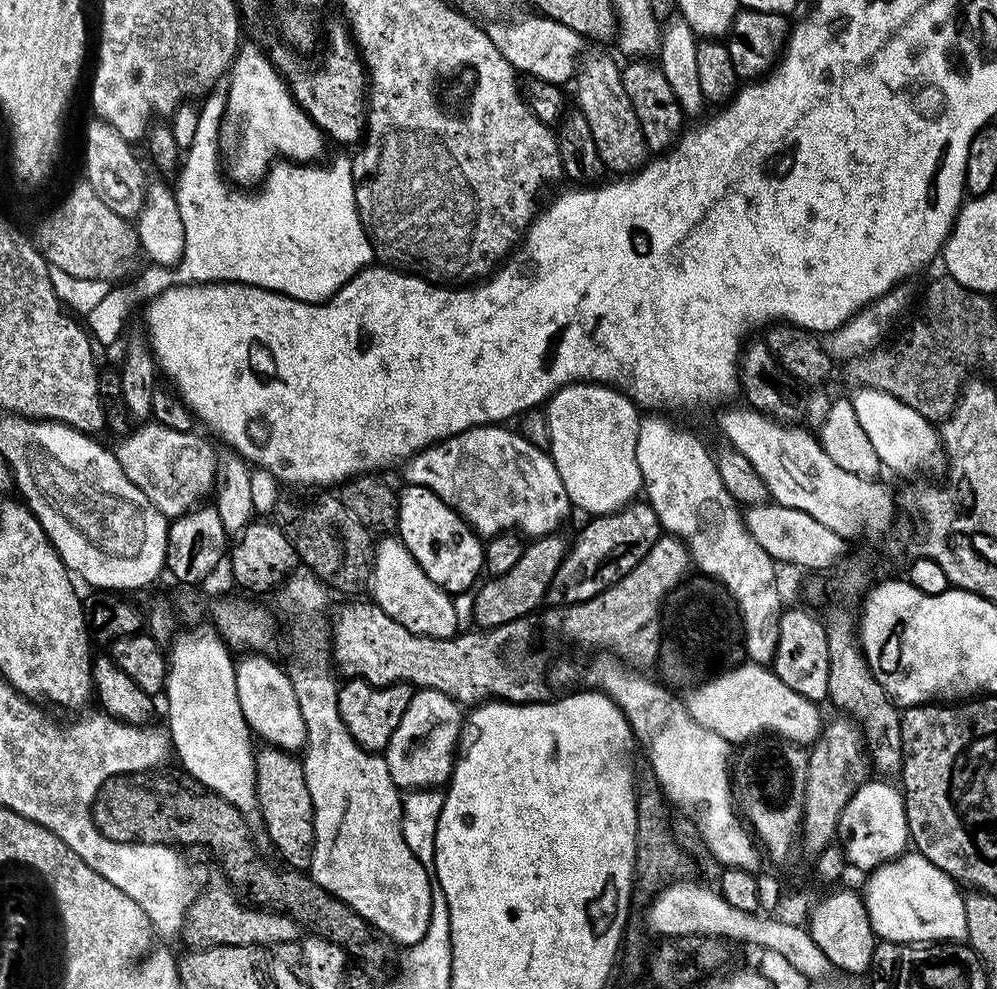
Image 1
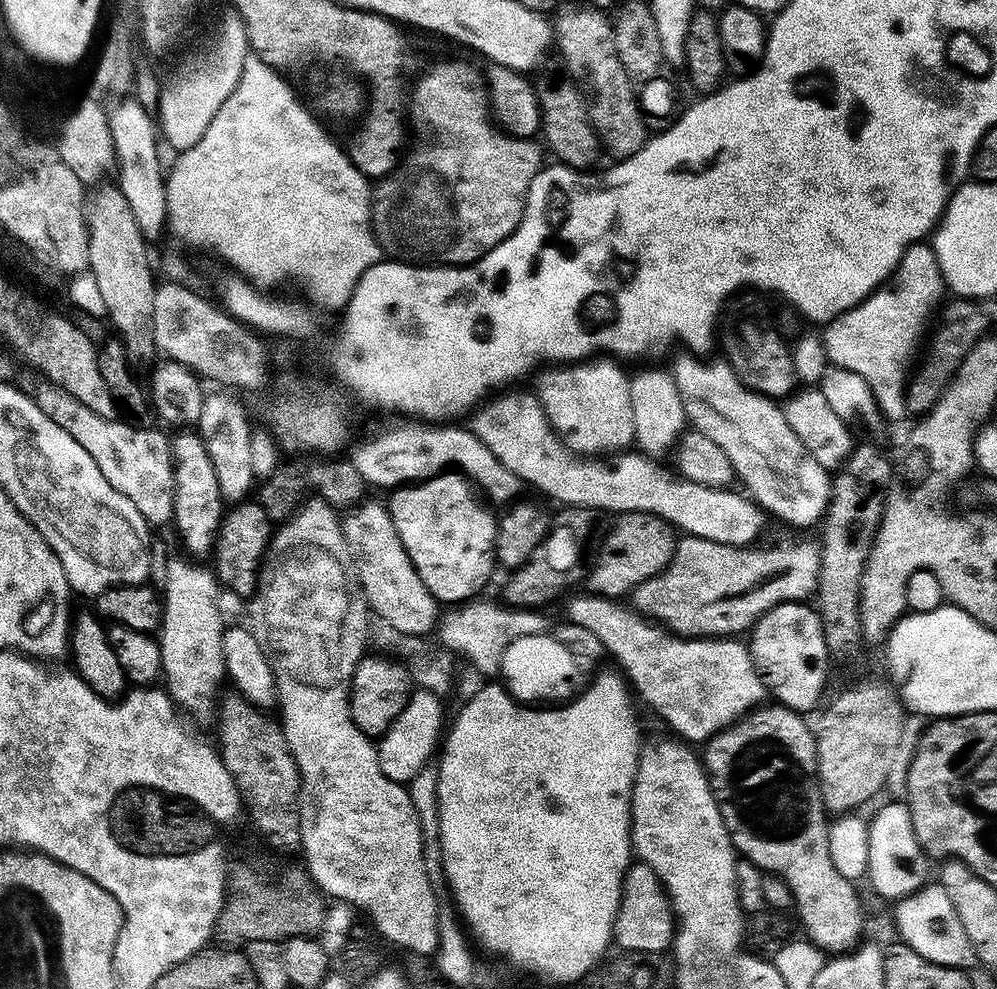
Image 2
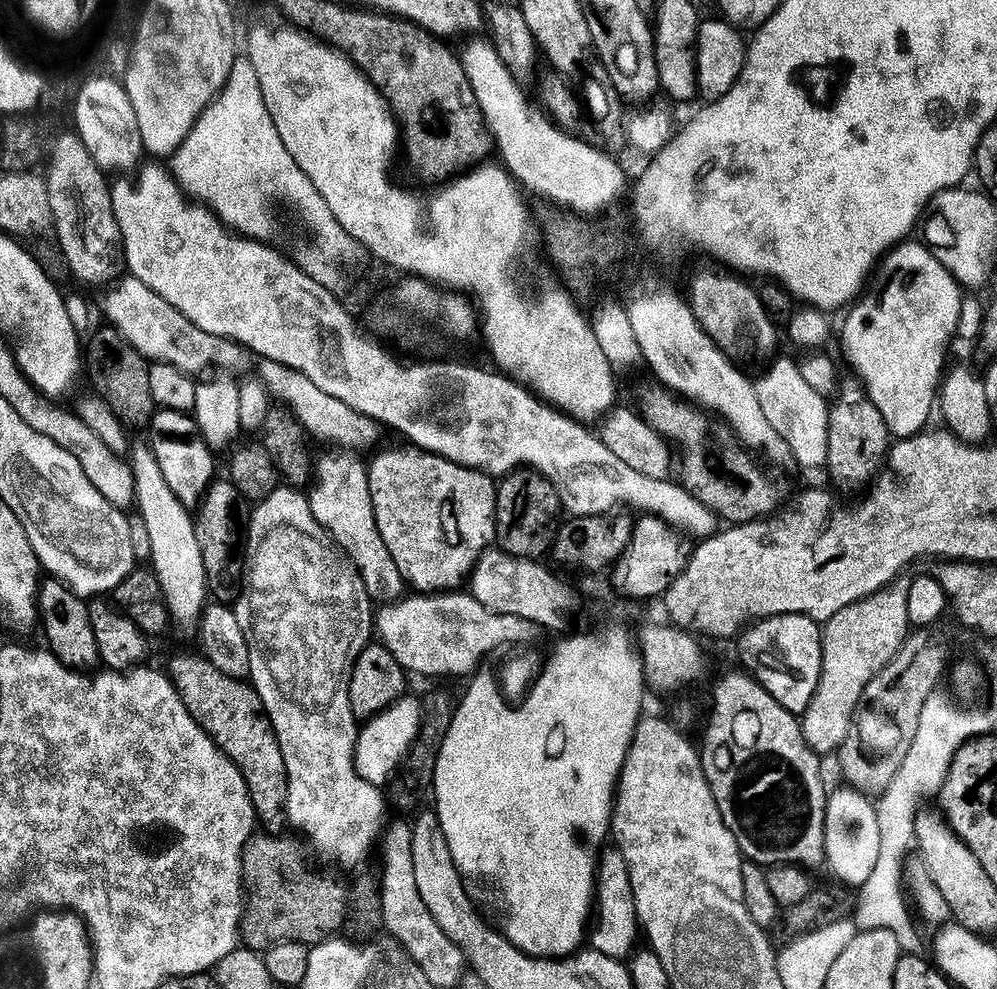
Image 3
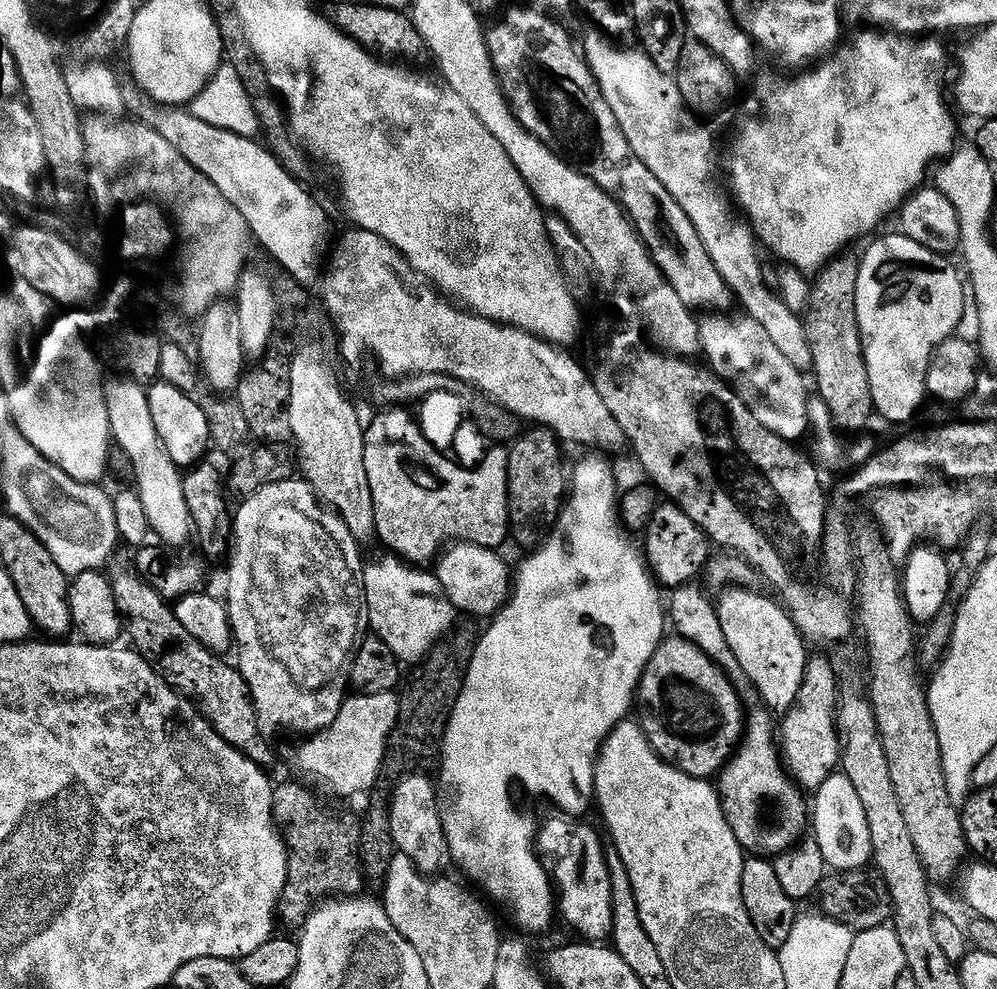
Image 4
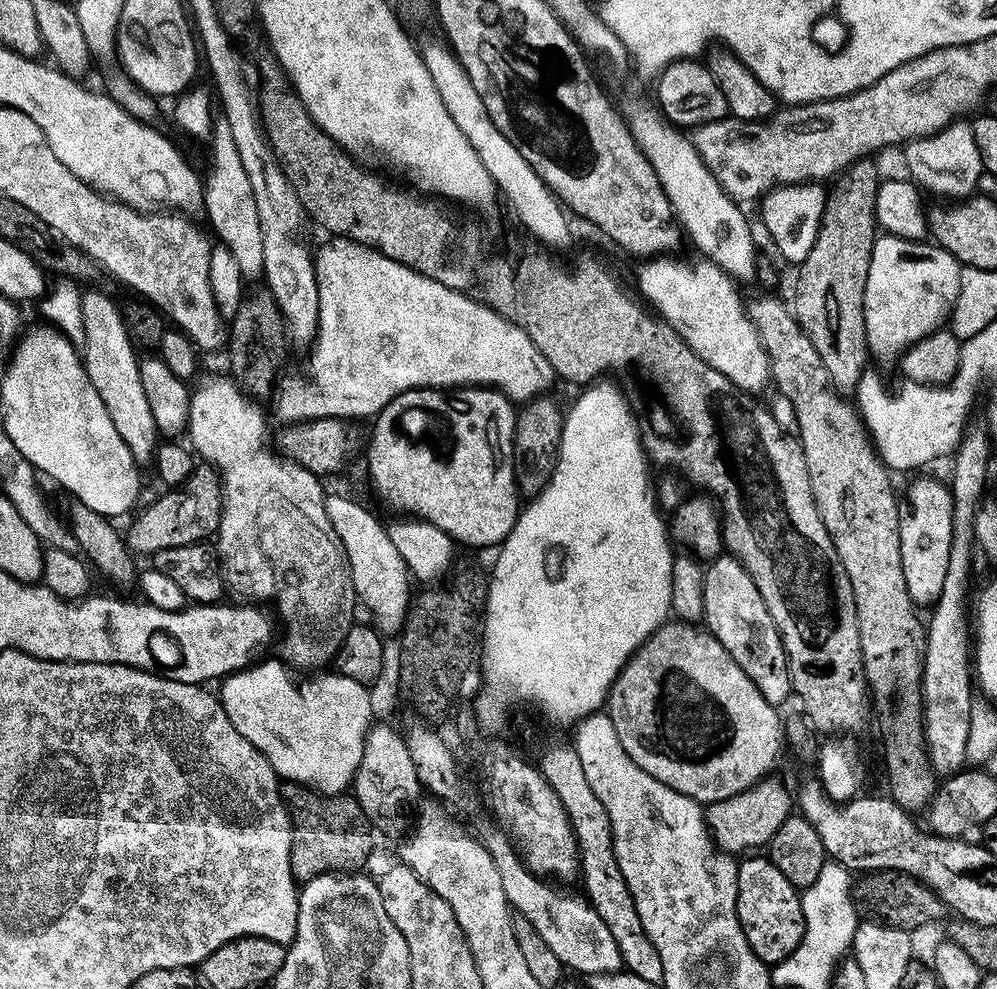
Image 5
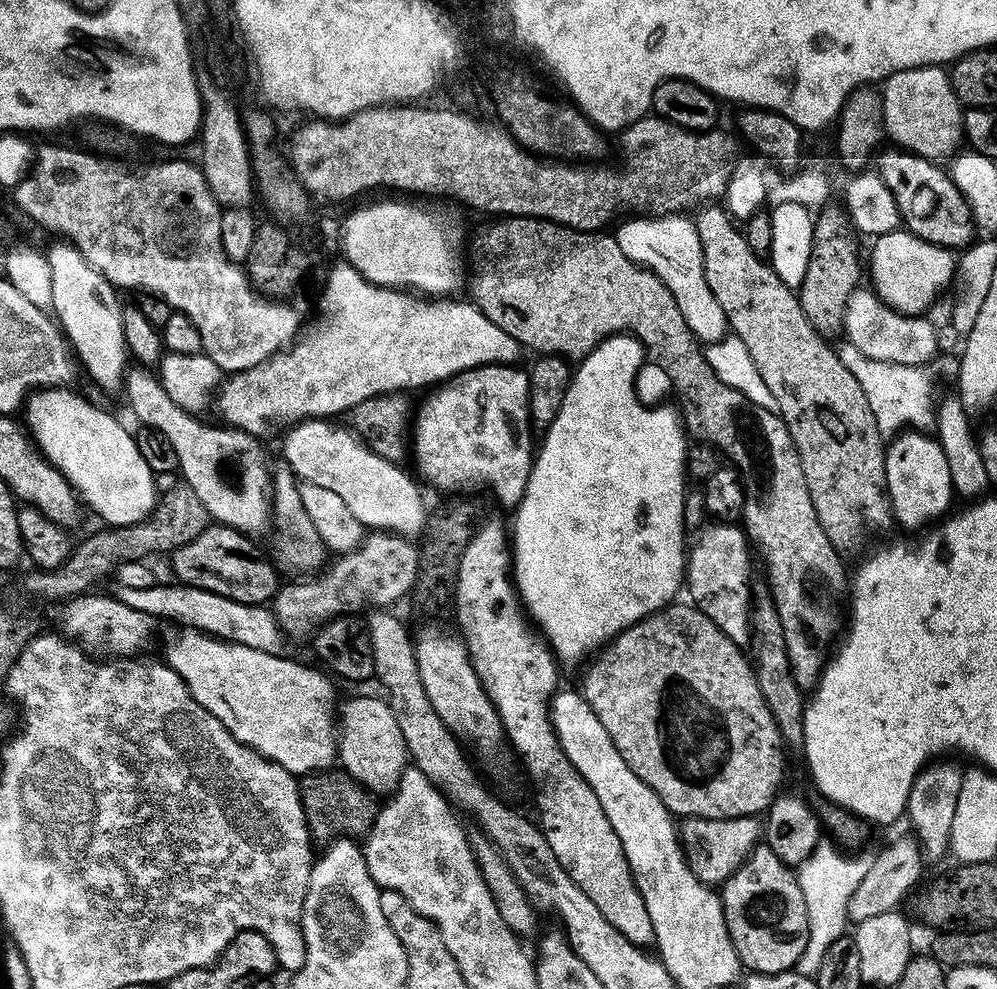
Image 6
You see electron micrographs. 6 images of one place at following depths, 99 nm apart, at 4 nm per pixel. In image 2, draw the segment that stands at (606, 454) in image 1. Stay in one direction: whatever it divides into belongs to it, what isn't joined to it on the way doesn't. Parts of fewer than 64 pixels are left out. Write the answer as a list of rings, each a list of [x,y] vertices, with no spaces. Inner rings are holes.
[[[596,358],[575,366],[556,366],[536,384],[535,395],[548,415],[553,432],[581,457],[600,458],[603,452],[620,454],[627,449],[624,448],[627,444],[631,445],[636,439],[634,410],[630,406],[628,389],[630,380],[627,375],[624,377],[619,366],[612,358]]]

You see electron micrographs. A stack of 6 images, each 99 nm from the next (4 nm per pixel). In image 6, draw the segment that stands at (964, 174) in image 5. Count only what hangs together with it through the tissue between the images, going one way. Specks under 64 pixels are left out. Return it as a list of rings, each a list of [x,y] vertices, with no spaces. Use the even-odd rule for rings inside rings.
[[[941,65],[896,71],[882,84],[885,135],[897,147],[933,162],[957,153],[963,141],[963,105],[953,92],[949,73]]]

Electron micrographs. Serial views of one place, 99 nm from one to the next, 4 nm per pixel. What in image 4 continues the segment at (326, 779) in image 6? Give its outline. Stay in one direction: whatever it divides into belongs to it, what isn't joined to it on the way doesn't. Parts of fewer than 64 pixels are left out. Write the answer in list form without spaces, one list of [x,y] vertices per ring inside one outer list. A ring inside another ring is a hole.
[[[284,780],[272,786],[272,816],[276,819],[276,827],[280,829],[284,846],[292,844],[288,853],[288,869],[284,889],[280,892],[278,916],[288,924],[299,926],[304,917],[312,911],[317,902],[325,898],[343,898],[361,891],[365,887],[364,869],[360,867],[360,820],[348,812],[335,812],[327,808],[310,789],[296,780]]]

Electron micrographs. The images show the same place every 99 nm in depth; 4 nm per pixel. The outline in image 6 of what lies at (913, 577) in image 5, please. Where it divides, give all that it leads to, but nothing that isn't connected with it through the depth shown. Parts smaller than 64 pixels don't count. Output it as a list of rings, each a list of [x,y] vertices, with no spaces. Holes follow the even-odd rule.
[[[904,430],[891,438],[892,444],[890,440],[884,449],[884,465],[892,519],[904,528],[927,529],[947,517],[953,507],[954,489],[946,455],[937,437],[927,431]]]

